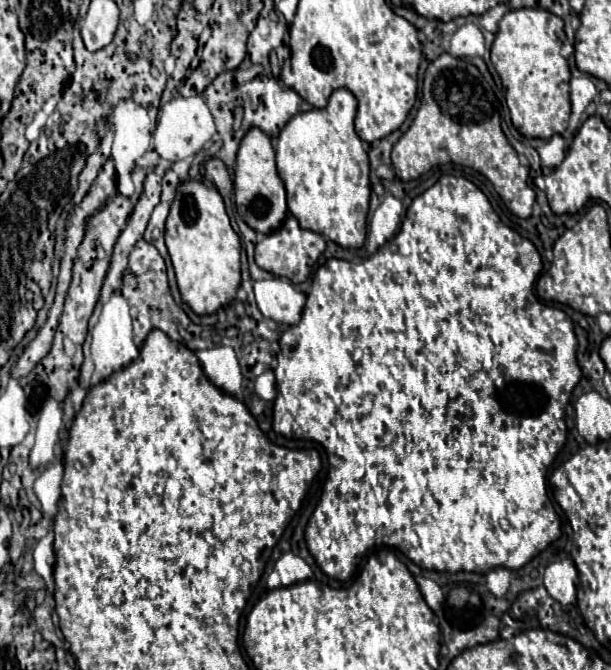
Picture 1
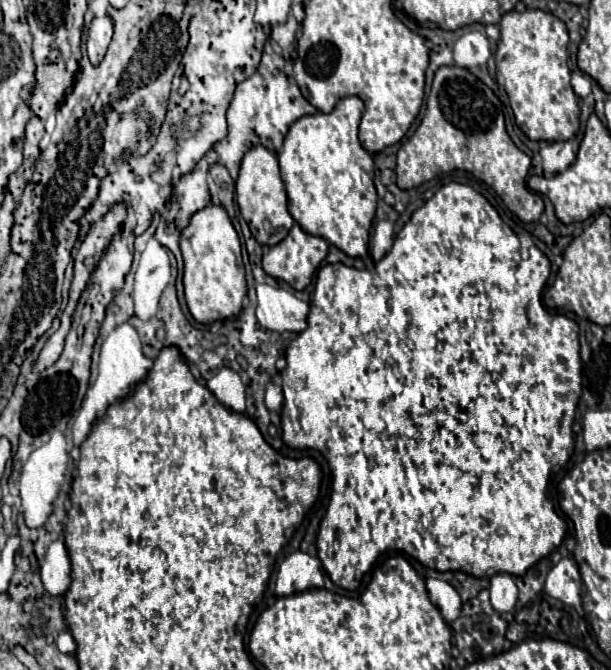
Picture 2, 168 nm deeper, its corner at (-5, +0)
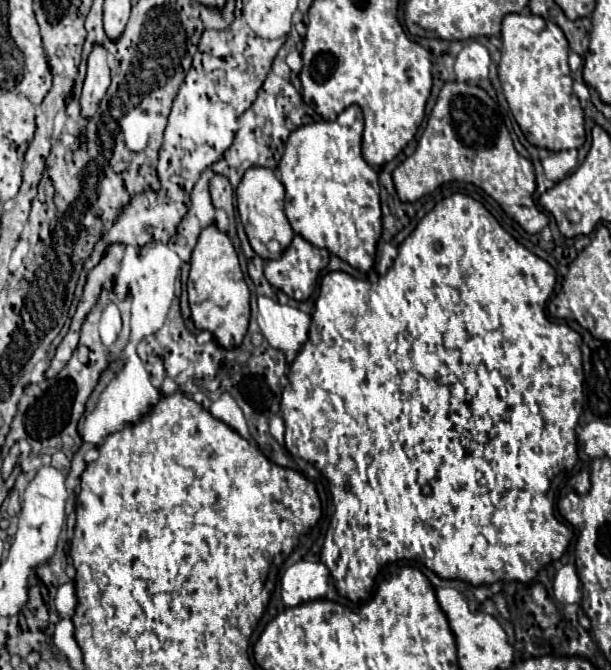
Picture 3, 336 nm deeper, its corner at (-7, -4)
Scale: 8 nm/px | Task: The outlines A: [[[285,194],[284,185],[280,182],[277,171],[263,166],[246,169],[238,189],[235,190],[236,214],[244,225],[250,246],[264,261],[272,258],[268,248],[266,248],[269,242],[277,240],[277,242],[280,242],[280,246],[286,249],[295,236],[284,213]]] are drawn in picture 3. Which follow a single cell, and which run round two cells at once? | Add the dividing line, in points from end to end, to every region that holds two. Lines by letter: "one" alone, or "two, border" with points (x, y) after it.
A: one

